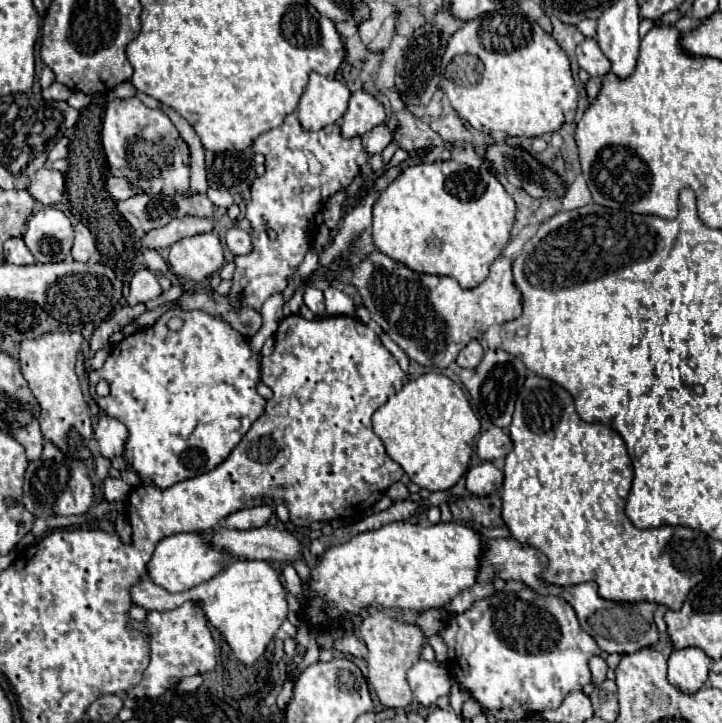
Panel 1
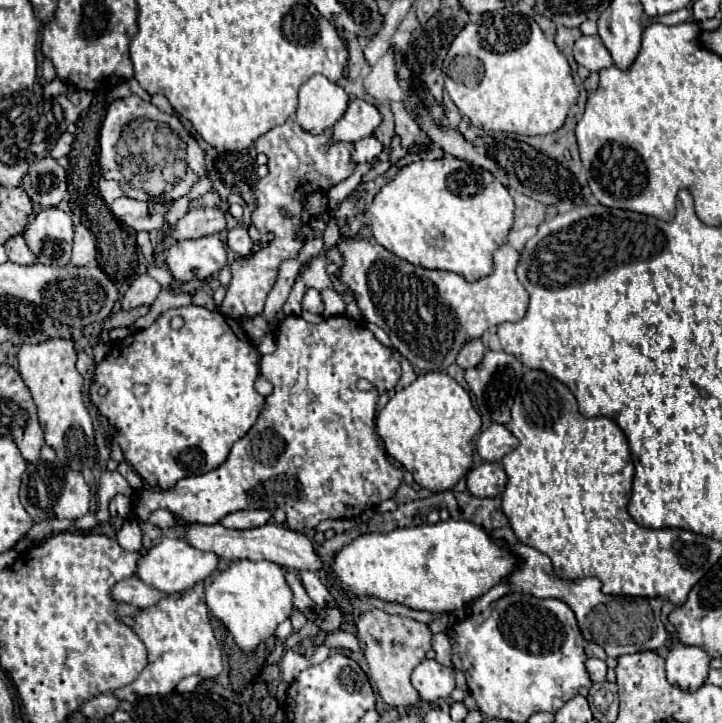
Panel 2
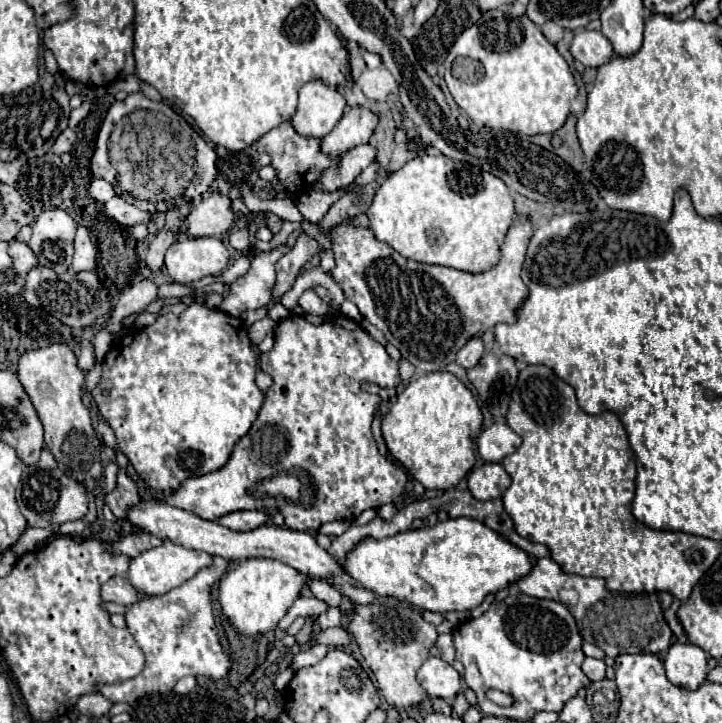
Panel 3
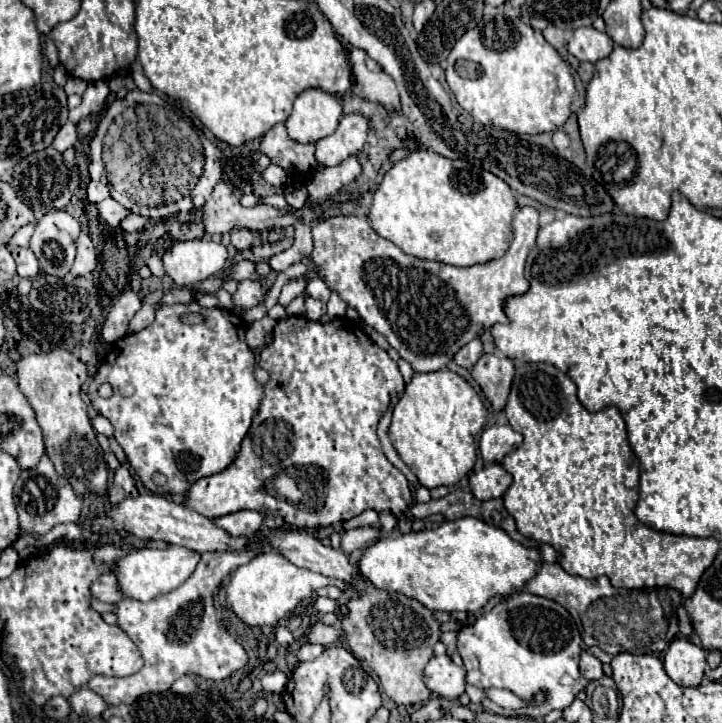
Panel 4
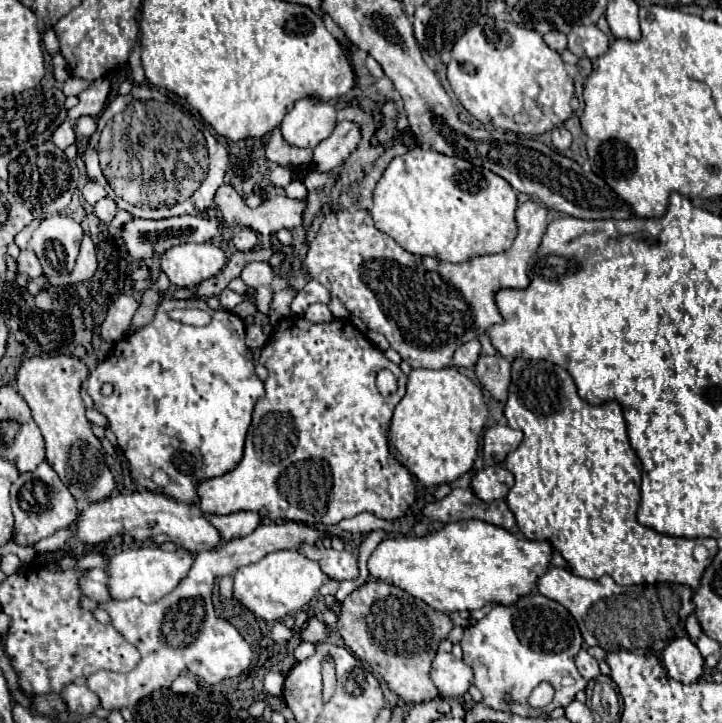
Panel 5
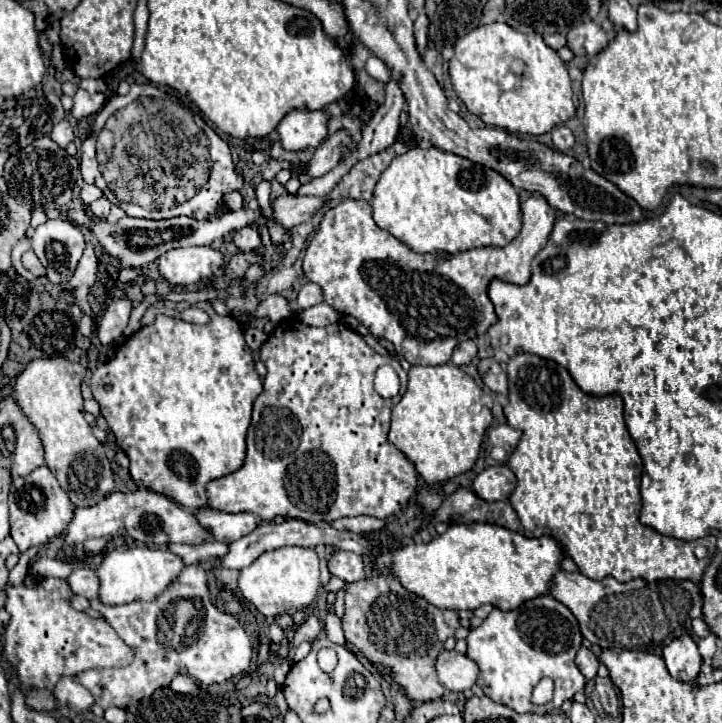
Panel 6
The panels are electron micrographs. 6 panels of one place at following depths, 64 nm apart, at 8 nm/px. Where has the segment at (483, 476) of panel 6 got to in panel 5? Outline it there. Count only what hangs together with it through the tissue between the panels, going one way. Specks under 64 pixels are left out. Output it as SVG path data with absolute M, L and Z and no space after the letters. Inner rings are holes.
M488 466L472 478L472 490L484 502L506 498L512 486L514 476L504 466Z

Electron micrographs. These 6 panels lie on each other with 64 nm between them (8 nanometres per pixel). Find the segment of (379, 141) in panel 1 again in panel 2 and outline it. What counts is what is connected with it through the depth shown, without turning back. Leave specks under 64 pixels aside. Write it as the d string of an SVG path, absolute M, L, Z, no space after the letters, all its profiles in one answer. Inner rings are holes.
M368 136L360 142L354 144L354 152L352 152L352 164L364 164L364 162L372 162L378 158L378 154L382 152L382 144L374 138Z

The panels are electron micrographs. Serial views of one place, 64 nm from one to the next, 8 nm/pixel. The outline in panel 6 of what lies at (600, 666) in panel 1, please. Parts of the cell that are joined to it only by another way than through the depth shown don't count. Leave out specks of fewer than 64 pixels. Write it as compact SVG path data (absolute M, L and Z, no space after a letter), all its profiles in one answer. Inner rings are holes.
M582 646L582 648L578 650L578 654L576 654L576 666L578 666L578 670L580 670L588 680L596 676L598 664L600 664L598 658L596 658L586 646Z

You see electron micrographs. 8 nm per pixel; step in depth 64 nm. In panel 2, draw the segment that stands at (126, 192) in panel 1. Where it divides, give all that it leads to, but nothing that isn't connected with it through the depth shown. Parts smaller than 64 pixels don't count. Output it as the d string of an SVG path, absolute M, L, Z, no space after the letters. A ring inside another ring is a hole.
M104 178L98 180L98 192L100 192L100 196L102 196L106 202L112 202L114 198L124 196L124 192L122 192L122 188L120 188L118 182L114 182L114 180L104 180Z

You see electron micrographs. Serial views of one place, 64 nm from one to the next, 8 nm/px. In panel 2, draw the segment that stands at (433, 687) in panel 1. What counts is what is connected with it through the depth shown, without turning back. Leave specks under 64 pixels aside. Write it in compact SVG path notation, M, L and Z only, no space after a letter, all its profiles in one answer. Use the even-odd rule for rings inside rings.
M424 660L414 668L412 684L420 692L420 698L424 702L436 702L438 698L450 698L456 686L454 670L438 664L436 660Z

